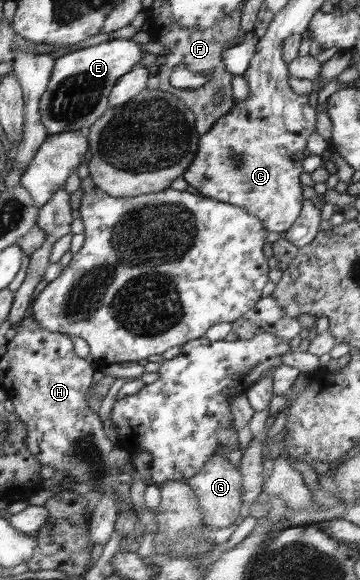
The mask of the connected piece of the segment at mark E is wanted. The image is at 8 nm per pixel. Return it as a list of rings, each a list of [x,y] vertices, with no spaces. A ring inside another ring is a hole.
[[[109,39],[97,45],[67,52],[64,56],[58,57],[55,60],[53,72],[51,72],[49,86],[41,95],[39,103],[40,121],[48,134],[63,134],[71,131],[77,132],[80,129],[90,129],[108,111],[110,107],[108,99],[112,89],[116,87],[116,81],[139,64],[143,53],[147,53],[147,51],[142,49],[140,43],[136,43],[132,39]]]

